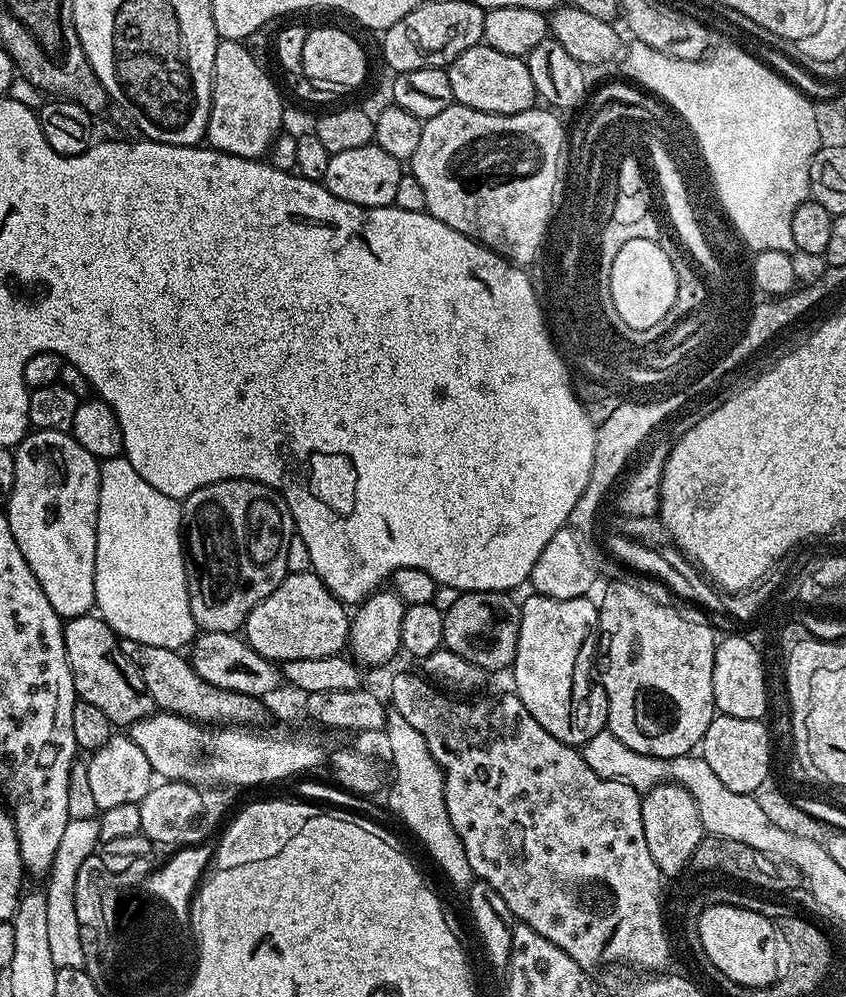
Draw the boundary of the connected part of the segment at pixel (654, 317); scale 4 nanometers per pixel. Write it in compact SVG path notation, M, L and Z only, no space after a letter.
M634 238L622 246L610 271L610 298L614 298L614 310L618 310L618 318L622 318L626 326L647 332L650 326L666 318L677 294L674 266L663 243Z

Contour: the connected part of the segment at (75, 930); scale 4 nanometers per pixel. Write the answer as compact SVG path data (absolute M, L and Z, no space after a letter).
M90 818L69 820L62 839L58 842L58 854L54 854L52 868L46 877L46 923L50 941L50 954L57 968L84 968L81 935L79 934L78 913L75 909L74 886L78 870L84 859L90 858L100 844L100 821Z

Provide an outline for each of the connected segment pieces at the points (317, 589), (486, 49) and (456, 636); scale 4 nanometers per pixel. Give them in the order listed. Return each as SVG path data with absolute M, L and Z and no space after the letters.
M289 572L265 600L258 602L246 618L242 636L249 647L268 661L326 658L345 651L350 612L316 573Z
M483 42L470 50L458 54L447 69L450 90L455 103L470 106L479 112L493 112L499 116L509 116L537 107L538 97L534 78L530 78L527 59L502 54Z
M461 591L458 602L450 606L444 614L443 647L453 656L460 656L466 662L484 669L485 673L500 672L511 669L518 650L520 633L520 604L512 601L513 597L506 592L466 592Z

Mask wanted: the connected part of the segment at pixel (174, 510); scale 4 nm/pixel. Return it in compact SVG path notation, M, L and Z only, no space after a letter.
M125 455L100 464L94 590L95 611L124 640L184 650L198 636L190 614L181 505L154 490Z

